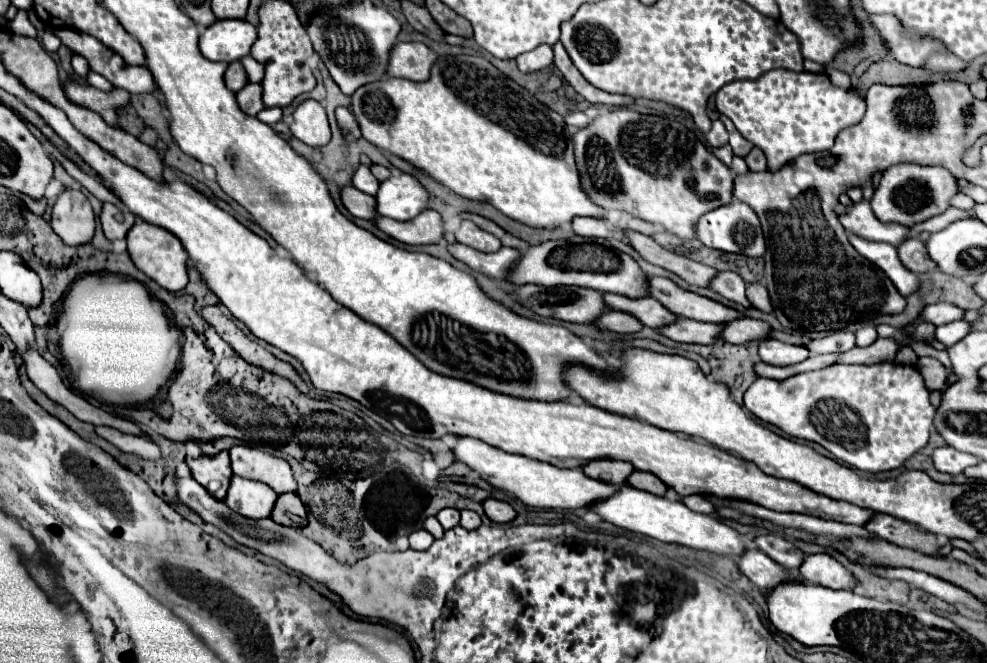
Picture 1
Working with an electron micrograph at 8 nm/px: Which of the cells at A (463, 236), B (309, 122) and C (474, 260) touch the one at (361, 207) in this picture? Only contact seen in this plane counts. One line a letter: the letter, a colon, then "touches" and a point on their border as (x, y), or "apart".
A: apart
B: apart
C: apart

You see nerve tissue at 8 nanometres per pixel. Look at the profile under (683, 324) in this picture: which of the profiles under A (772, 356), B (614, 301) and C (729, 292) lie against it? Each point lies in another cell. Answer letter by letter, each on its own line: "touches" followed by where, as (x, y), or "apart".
A: apart
B: touches (668, 323)
C: apart

